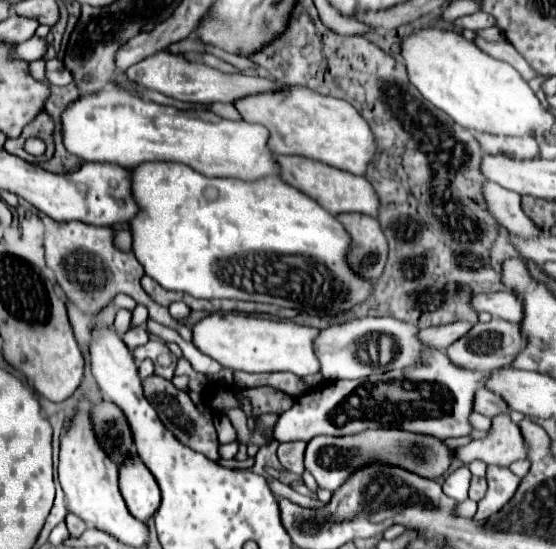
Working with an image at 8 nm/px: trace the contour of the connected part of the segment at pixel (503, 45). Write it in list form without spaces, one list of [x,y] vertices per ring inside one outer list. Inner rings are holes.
[[[476,34],[476,46],[480,48],[480,50],[484,50],[486,54],[490,54],[492,58],[496,58],[496,60],[502,60],[502,62],[508,62],[510,66],[514,66],[526,80],[530,80],[530,78],[534,78],[536,74],[532,72],[532,68],[528,66],[528,62],[516,52],[516,48],[506,40],[506,38],[502,38],[502,40],[498,40],[498,42],[488,42],[488,40],[484,40],[482,36],[478,36]]]

